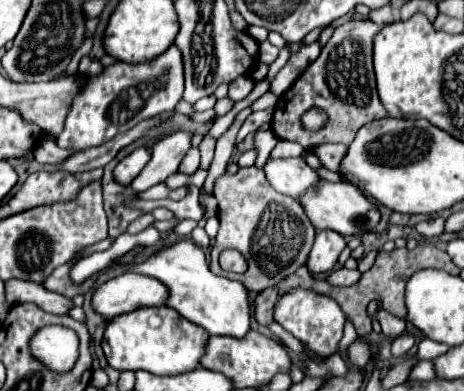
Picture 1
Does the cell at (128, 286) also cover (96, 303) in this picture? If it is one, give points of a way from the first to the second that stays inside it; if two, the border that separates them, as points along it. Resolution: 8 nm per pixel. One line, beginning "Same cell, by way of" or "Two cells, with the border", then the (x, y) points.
Same cell, by way of (112, 297)

